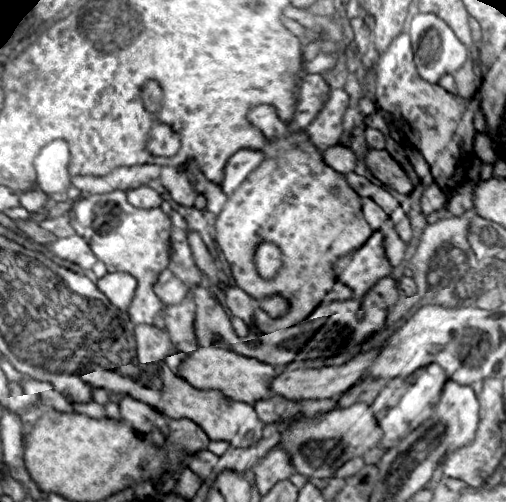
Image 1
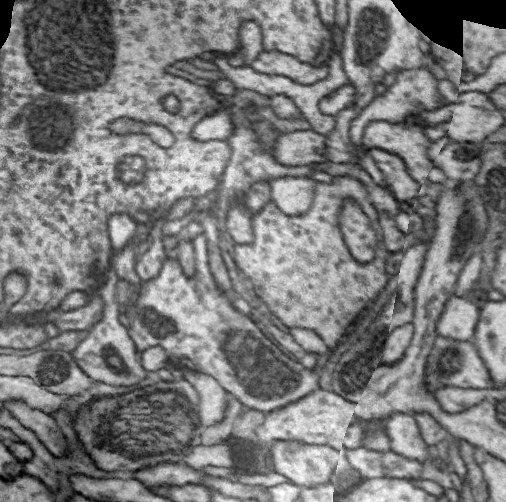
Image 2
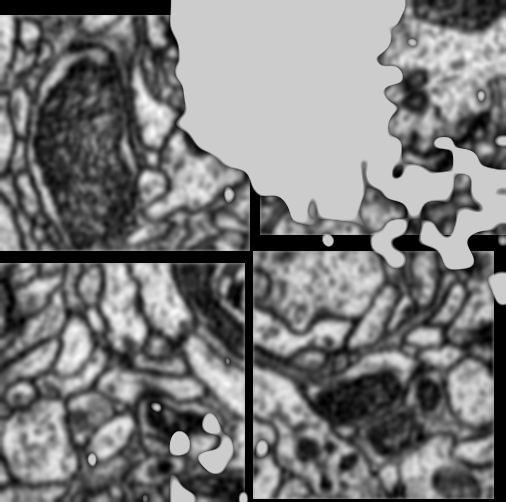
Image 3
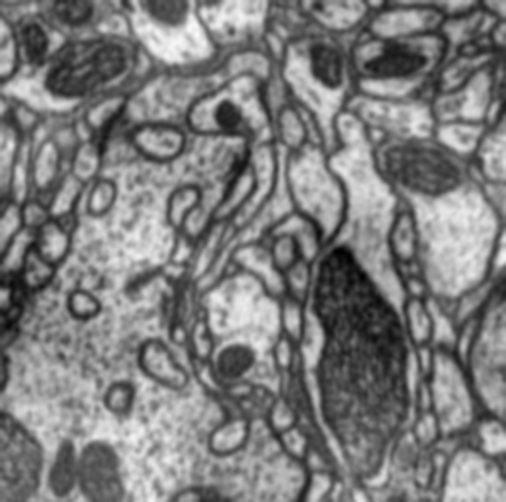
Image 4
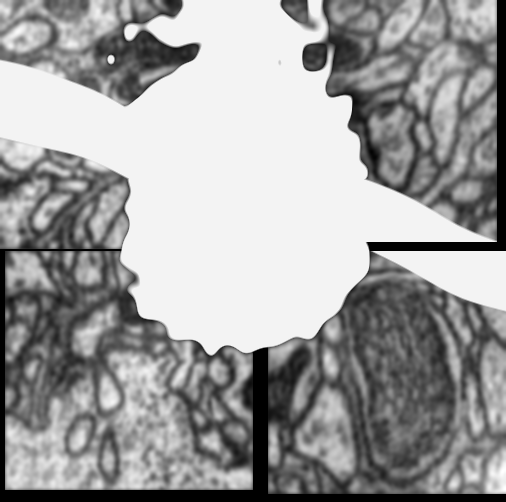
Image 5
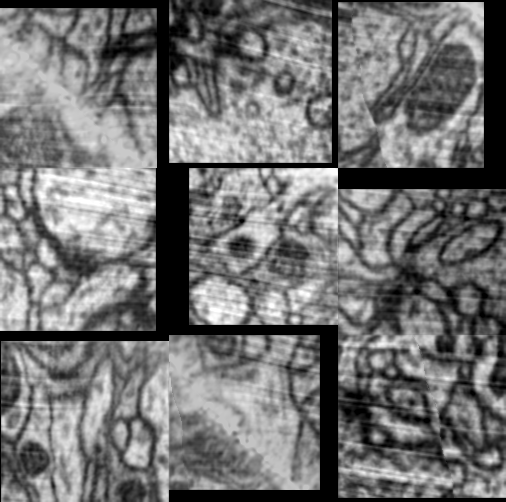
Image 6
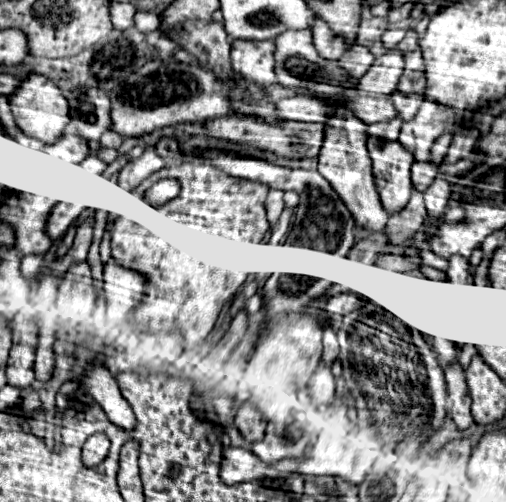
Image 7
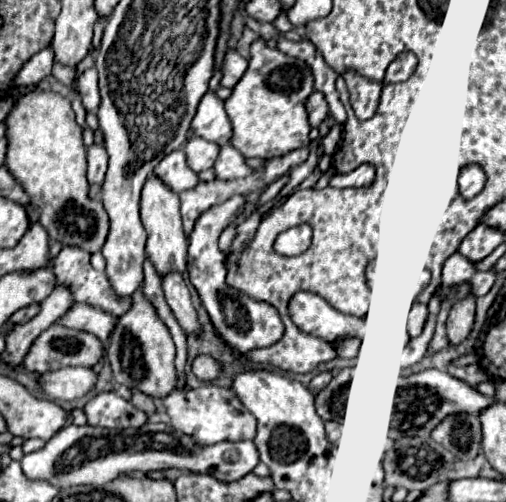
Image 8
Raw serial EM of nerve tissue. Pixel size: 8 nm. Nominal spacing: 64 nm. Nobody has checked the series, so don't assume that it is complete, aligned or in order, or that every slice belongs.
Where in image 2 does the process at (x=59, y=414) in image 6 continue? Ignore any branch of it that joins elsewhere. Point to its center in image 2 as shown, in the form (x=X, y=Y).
(x=3, y=389)

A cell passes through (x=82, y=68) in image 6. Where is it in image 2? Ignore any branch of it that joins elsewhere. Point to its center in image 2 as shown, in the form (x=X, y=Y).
(x=192, y=495)

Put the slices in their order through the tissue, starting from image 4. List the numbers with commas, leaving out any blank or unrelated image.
4, 8, 1, 3, 5, 7, 2, 6

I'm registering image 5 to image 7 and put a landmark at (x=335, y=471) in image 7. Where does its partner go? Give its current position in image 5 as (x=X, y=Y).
(x=316, y=461)

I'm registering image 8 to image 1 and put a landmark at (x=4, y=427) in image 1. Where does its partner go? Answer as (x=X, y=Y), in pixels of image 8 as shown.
(x=30, y=61)

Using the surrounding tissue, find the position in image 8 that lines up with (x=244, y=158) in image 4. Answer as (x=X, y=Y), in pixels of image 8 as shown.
(x=225, y=263)

